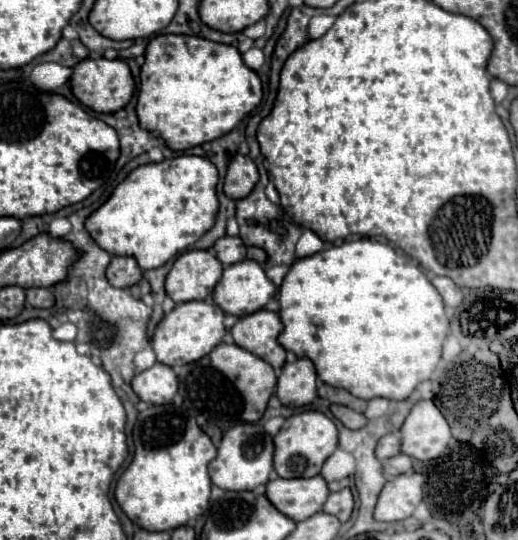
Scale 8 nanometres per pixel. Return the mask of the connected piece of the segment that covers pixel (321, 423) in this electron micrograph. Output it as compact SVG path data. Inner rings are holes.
M304 411L286 419L278 435L274 437L274 469L278 477L316 477L322 463L338 447L338 429L332 419L320 411Z

